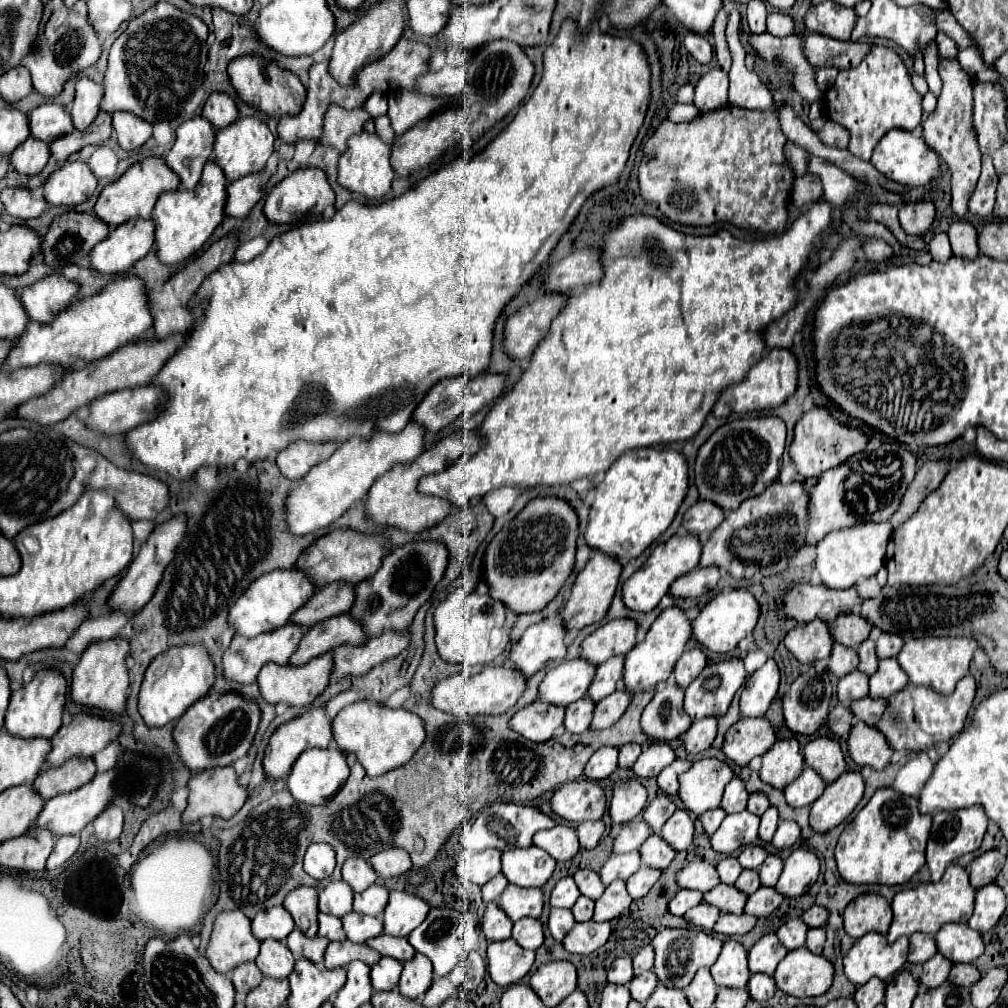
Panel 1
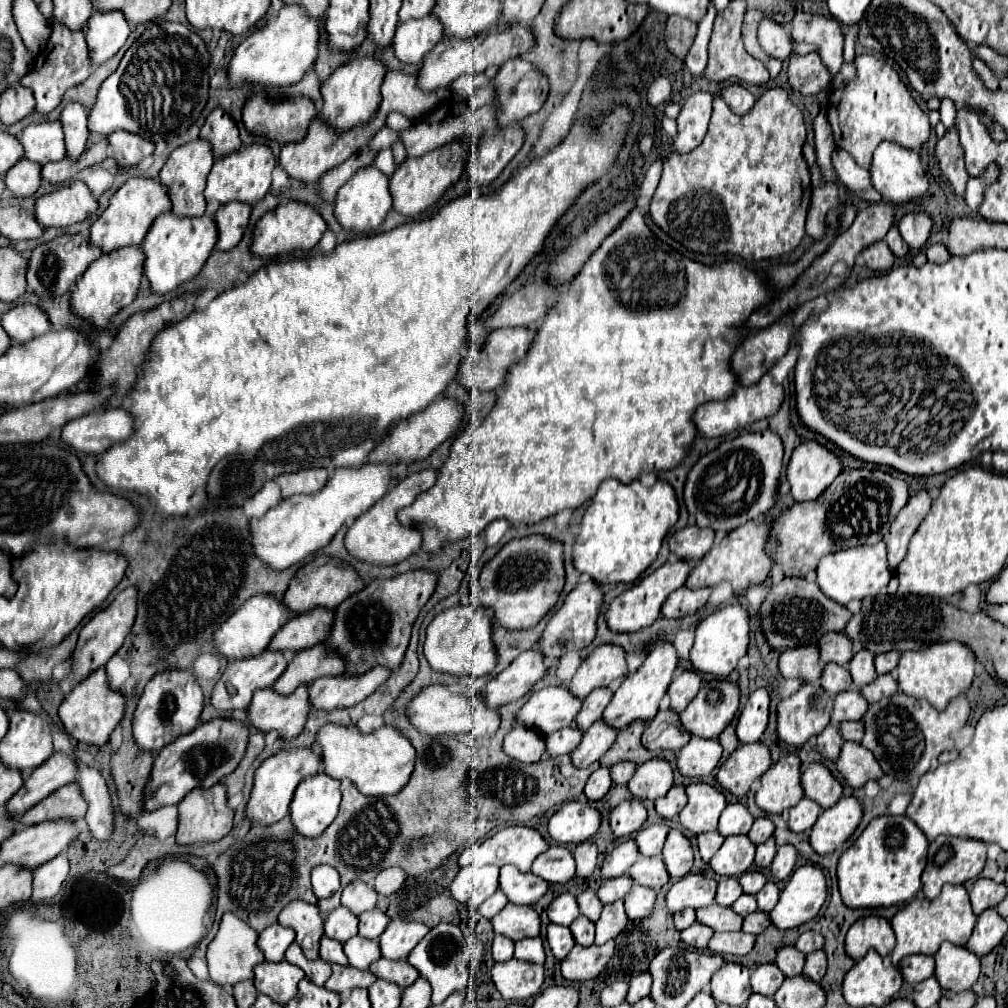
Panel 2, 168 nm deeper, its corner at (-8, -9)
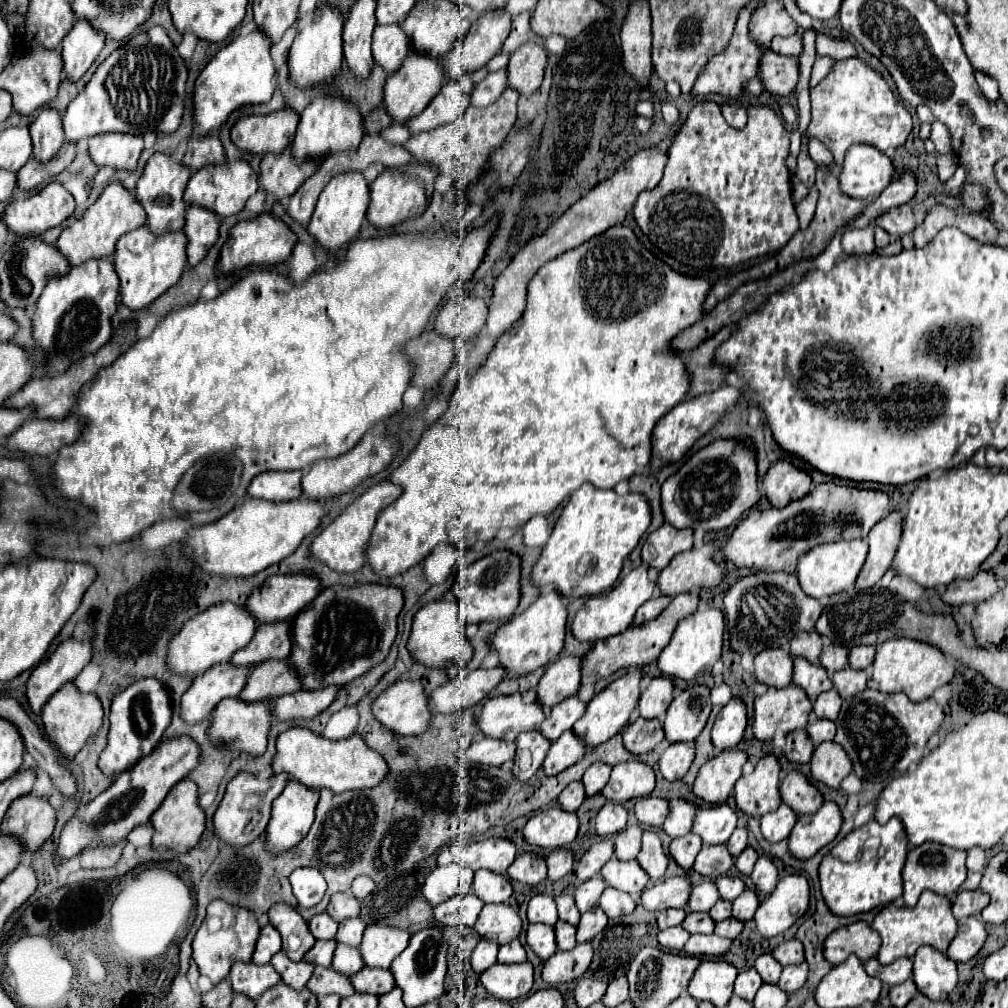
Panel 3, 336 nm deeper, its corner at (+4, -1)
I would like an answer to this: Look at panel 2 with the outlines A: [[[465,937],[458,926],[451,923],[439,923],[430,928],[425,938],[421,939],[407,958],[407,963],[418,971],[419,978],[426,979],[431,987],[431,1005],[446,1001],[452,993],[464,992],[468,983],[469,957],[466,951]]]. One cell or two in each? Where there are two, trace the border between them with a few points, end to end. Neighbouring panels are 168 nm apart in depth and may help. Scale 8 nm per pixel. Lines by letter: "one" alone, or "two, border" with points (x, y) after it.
A: one

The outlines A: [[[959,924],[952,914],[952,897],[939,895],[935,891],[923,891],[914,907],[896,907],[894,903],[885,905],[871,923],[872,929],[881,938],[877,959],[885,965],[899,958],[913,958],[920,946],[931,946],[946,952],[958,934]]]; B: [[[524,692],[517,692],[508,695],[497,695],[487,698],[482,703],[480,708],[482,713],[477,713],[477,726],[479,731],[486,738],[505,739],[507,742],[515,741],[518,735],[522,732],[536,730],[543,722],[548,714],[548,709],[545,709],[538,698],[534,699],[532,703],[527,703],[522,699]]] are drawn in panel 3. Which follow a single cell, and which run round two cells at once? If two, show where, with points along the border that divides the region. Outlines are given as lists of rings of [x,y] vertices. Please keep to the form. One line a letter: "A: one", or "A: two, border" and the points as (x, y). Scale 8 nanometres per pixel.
A: one
B: one

